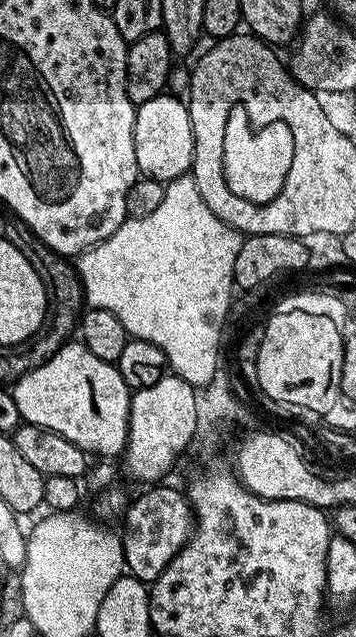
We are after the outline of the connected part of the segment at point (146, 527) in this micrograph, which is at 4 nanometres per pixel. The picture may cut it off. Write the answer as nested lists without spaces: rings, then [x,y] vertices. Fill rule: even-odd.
[[[149,486],[142,496],[128,501],[124,509],[125,525],[119,528],[123,558],[128,575],[151,586],[167,570],[171,558],[179,554],[182,546],[189,541],[193,532],[193,508],[189,505],[189,497],[177,488],[161,488],[165,486]]]

